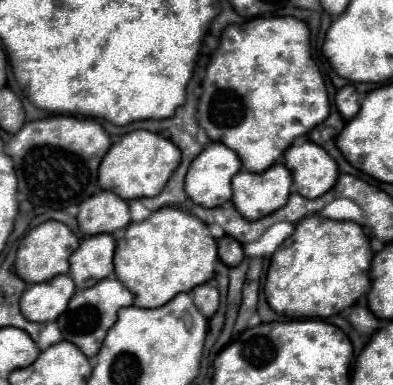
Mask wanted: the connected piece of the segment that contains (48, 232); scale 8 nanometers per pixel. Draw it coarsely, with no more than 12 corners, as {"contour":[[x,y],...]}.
{"contour":[[56,220],[18,246],[16,274],[46,282],[68,272],[80,240]]}

